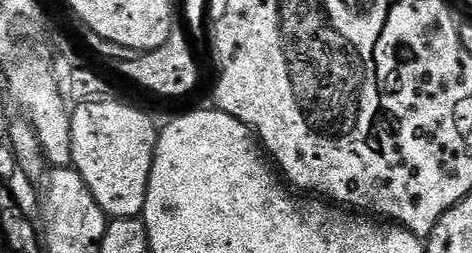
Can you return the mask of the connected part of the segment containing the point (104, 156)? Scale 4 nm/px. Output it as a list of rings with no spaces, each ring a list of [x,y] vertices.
[[[87,101],[71,110],[72,159],[74,170],[84,177],[84,185],[96,197],[100,209],[115,219],[133,219],[146,208],[146,194],[154,164],[154,154],[160,134],[159,128],[138,107],[115,101]]]

